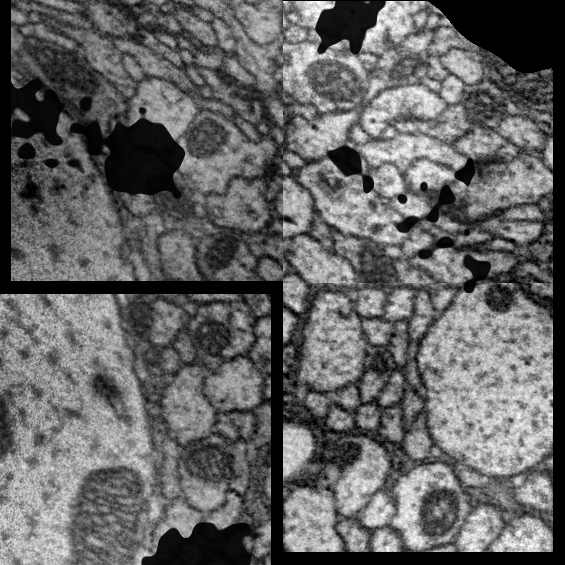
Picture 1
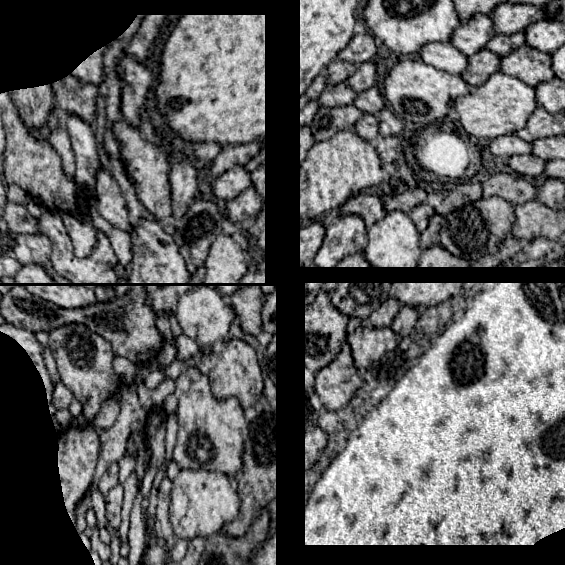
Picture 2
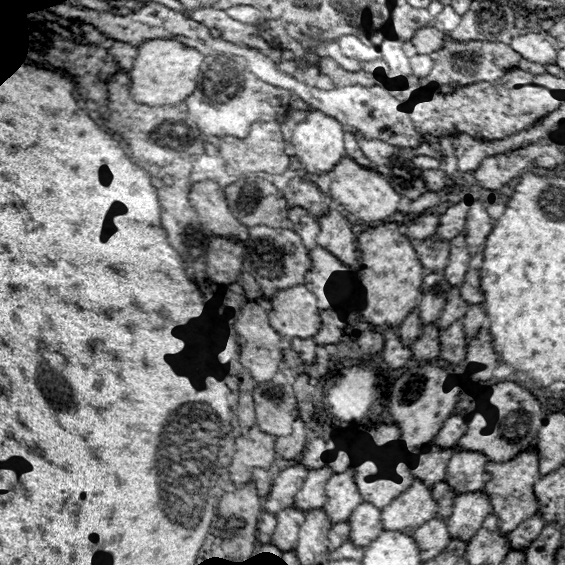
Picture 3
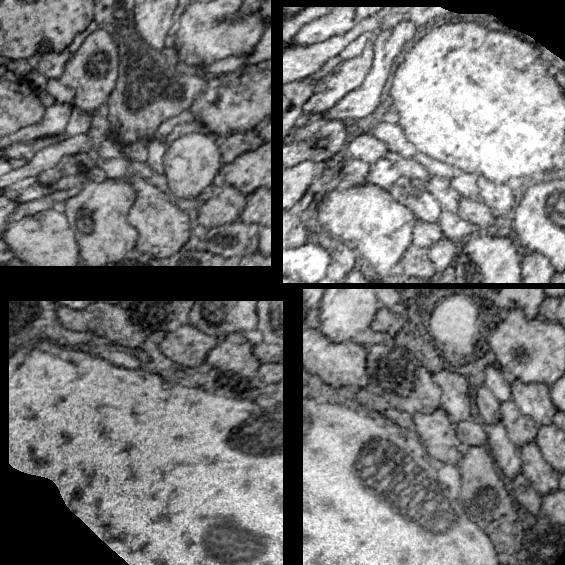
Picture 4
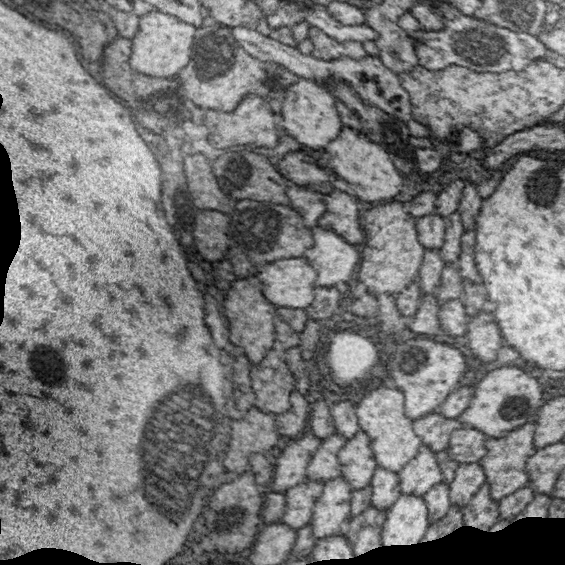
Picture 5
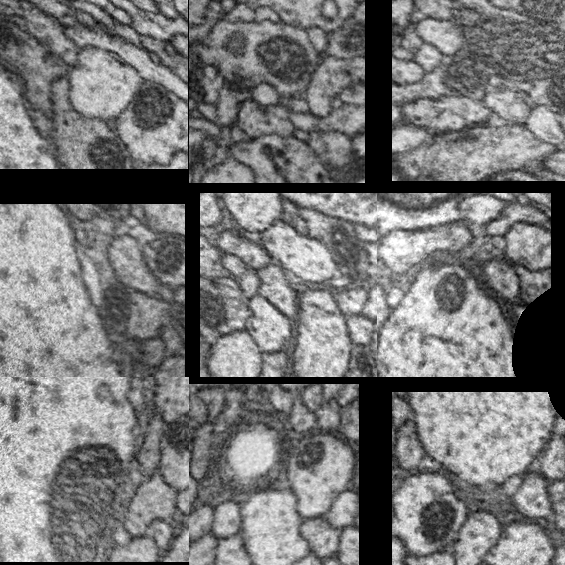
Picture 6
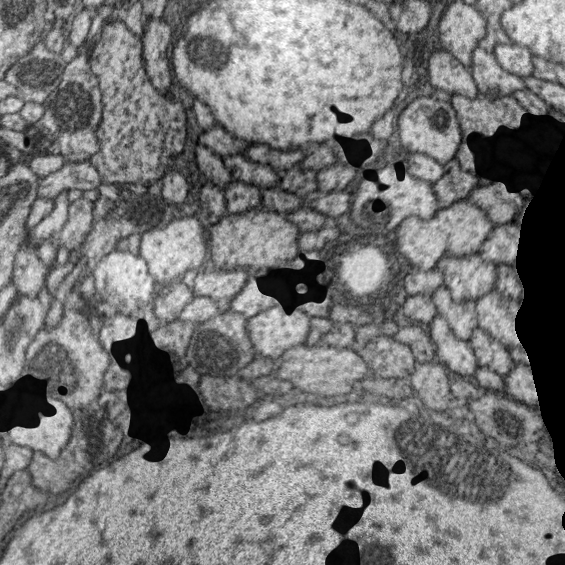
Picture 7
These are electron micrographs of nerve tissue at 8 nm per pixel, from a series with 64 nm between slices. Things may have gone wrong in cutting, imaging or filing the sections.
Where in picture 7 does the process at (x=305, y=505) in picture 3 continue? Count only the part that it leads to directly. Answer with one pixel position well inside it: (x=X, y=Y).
(x=463, y=317)

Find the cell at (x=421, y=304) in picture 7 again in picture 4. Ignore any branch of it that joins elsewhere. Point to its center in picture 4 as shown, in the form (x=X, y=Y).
(x=489, y=404)

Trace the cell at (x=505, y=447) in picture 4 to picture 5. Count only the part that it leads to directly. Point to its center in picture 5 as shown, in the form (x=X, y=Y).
(x=291, y=466)

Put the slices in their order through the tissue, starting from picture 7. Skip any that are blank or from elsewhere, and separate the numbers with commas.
7, 5, 3, 6, 1, 2, 4

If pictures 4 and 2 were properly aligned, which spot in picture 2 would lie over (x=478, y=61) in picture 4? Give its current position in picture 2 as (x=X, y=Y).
(x=224, y=31)

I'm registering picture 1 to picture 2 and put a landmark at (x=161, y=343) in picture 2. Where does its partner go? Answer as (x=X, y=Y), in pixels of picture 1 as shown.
(x=288, y=153)

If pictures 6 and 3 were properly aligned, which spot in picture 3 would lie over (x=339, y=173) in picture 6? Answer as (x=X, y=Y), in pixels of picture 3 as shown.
(x=419, y=119)

